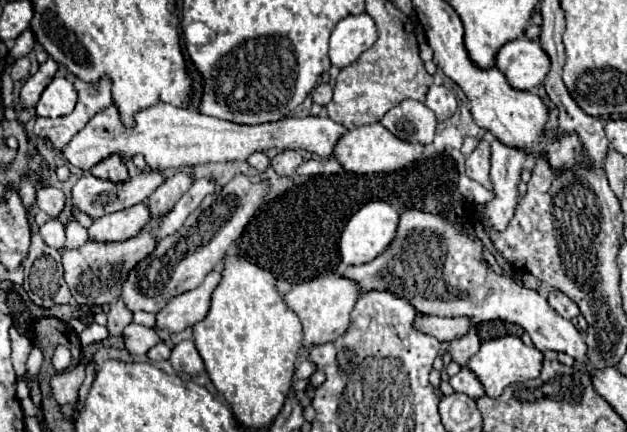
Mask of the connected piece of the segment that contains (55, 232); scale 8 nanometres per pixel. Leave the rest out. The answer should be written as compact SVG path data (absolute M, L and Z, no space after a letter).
M51 218L47 220L41 228L39 228L39 236L43 238L43 242L51 248L61 250L65 246L65 226L59 218Z

